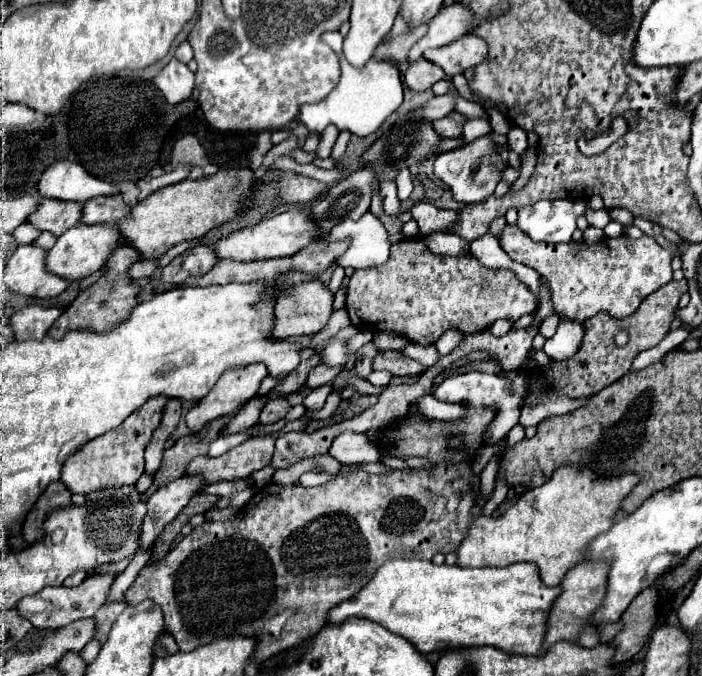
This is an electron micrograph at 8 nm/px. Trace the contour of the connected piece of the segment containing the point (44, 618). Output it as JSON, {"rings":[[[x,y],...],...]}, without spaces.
{"rings":[[[91,574],[77,588],[47,586],[47,588],[43,588],[41,592],[37,592],[33,596],[21,598],[17,602],[17,612],[21,614],[21,618],[29,620],[39,630],[57,630],[57,628],[63,628],[63,626],[67,626],[67,624],[71,624],[75,620],[93,618],[95,612],[103,606],[111,584],[113,584],[113,580],[109,580],[109,576],[93,576]]]}

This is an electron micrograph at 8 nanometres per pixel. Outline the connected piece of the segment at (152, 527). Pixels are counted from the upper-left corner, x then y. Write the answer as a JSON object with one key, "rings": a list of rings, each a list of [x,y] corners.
{"rings":[[[183,476],[165,484],[147,500],[147,514],[141,524],[139,546],[135,554],[145,552],[153,546],[155,538],[163,532],[163,528],[187,506],[191,496],[195,496],[201,486],[201,480],[189,480],[187,476]]]}

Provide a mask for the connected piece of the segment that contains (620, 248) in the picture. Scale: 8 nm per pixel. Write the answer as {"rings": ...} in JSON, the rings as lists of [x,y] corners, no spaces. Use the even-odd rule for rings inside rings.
{"rings":[[[505,226],[499,244],[509,258],[539,272],[539,276],[547,282],[555,314],[573,322],[585,322],[601,310],[615,318],[625,318],[637,310],[645,296],[673,280],[673,254],[659,246],[655,238],[645,234],[639,240],[629,240],[625,236],[605,238],[597,246],[577,242],[537,244],[529,240],[525,232]]]}

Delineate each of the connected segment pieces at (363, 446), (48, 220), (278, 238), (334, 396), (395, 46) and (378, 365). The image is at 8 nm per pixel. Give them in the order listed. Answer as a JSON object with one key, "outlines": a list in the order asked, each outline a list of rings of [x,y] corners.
{"outlines":[[[[343,432],[339,434],[331,448],[329,454],[337,458],[341,464],[365,464],[365,462],[381,462],[381,454],[377,446],[365,438],[365,434],[357,432]]],[[[41,198],[37,210],[29,216],[27,222],[37,230],[47,230],[55,236],[61,236],[61,232],[79,224],[81,208],[83,208],[81,204]]],[[[287,210],[269,218],[263,218],[259,224],[251,228],[237,230],[225,238],[221,238],[215,244],[217,258],[233,258],[233,260],[261,260],[261,258],[285,258],[297,254],[301,248],[305,248],[309,242],[317,238],[317,228],[313,228],[313,220],[305,216],[305,210]]],[[[331,392],[326,399],[326,403],[320,411],[307,410],[306,415],[314,420],[327,420],[337,409],[342,398],[340,392]]],[[[417,26],[417,28],[409,30],[407,34],[399,34],[391,40],[381,42],[381,46],[375,50],[373,58],[375,60],[403,60],[405,62],[409,48],[425,34],[425,28],[427,26]]],[[[379,352],[373,360],[373,370],[387,370],[393,376],[419,376],[425,372],[421,364],[409,372],[409,358],[399,352]]]]}

